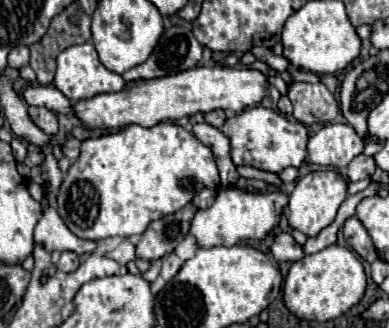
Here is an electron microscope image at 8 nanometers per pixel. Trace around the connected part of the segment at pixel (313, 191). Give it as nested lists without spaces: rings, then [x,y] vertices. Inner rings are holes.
[[[335,170],[311,172],[297,180],[295,190],[289,196],[289,204],[285,210],[287,222],[291,228],[303,232],[305,236],[317,236],[323,228],[333,224],[335,214],[345,198],[347,198],[347,182],[339,172],[335,172]]]

